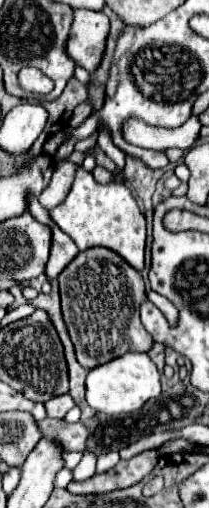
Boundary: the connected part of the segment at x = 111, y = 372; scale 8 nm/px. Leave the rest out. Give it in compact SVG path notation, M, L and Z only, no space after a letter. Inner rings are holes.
M132 353L112 359L110 363L104 363L102 367L94 367L88 373L86 379L86 401L92 409L118 415L118 413L132 413L140 409L148 399L158 397L160 393L160 373L154 365L154 361L148 357L148 353Z

